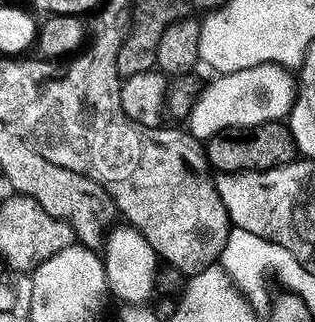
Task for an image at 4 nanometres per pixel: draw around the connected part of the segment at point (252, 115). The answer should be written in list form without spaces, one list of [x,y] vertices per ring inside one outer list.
[[[257,64],[241,71],[218,74],[193,102],[187,118],[188,132],[197,140],[206,141],[219,131],[284,120],[293,109],[298,91],[296,76],[290,73],[286,66]]]

